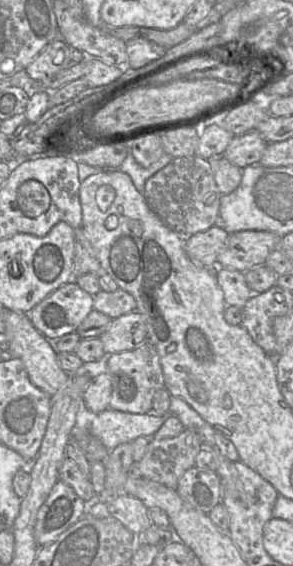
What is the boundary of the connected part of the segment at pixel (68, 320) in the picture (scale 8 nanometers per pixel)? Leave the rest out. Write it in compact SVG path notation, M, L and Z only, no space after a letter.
M71 280L34 306L28 317L41 334L55 341L75 332L93 310L93 305L94 296Z

